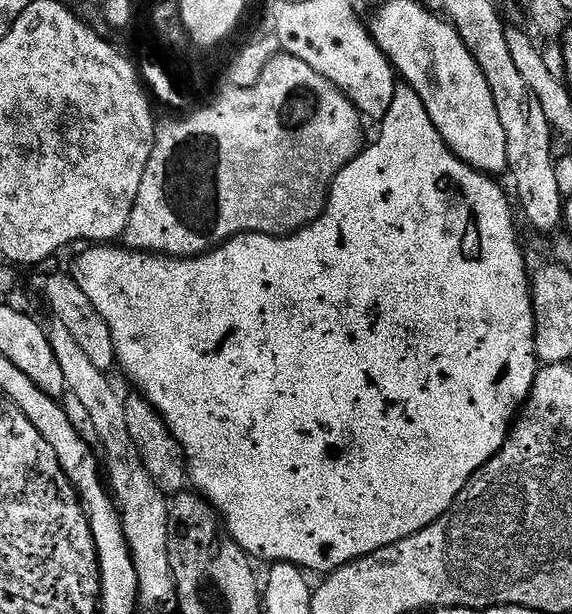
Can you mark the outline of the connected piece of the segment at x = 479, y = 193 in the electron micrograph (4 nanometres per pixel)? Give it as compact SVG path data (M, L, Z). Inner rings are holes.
M406 83L396 84L393 103L389 103L389 111L382 117L381 125L383 125L383 138L373 142L372 145L370 142L363 152L357 154L336 175L335 181L331 184L326 211L312 225L305 226L298 233L292 233L286 237L270 237L264 233L243 233L239 237L229 238L224 245L211 250L210 253L201 253L197 257L164 257L157 253L145 253L126 247L118 249L118 244L115 243L95 243L84 248L87 250L76 259L75 269L73 268L77 287L81 287L85 295L89 295L89 303L93 303L93 307L101 311L101 319L109 323L118 368L120 370L123 368L127 372L128 379L139 388L136 390L146 397L147 402L162 415L169 431L181 443L190 484L206 497L211 508L225 522L228 535L252 559L260 557L261 560L267 561L266 563L297 565L300 569L310 571L312 574L313 572L320 573L319 575L334 573L335 570L348 565L351 561L359 561L373 551L381 551L409 535L420 533L441 515L445 515L454 503L455 496L467 486L474 473L485 463L489 463L489 459L493 459L493 455L497 455L499 448L507 442L507 434L510 433L517 414L526 405L535 376L539 374L541 368L539 356L535 353L535 307L531 298L532 274L529 269L527 273L527 257L523 254L522 243L519 242L519 229L515 226L516 210L513 208L512 198L511 201L507 198L506 191L495 182L498 180L494 176L466 165L446 145L437 127L433 127L433 119L429 119L429 111L425 111L425 103L421 103L417 91L413 91L413 87Z

